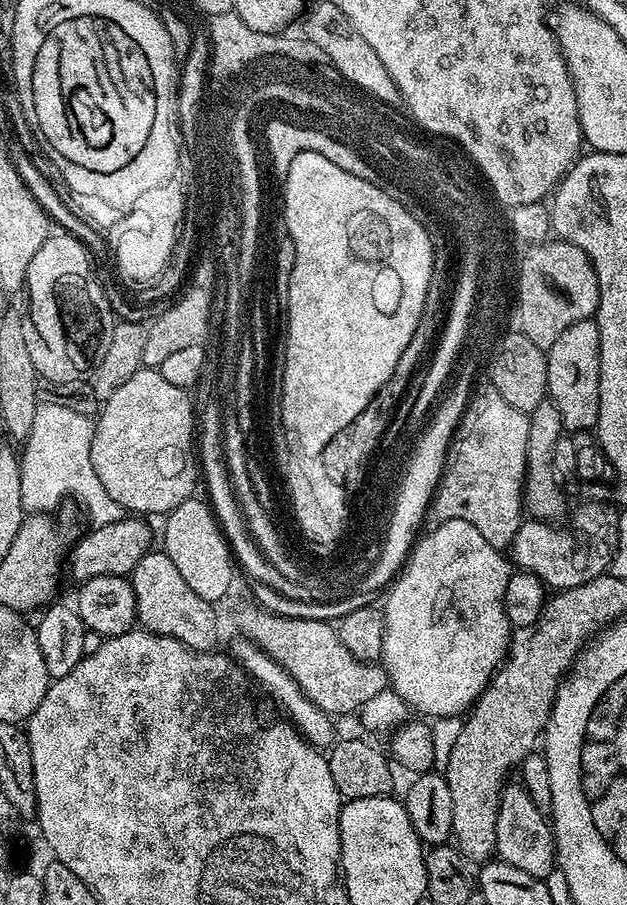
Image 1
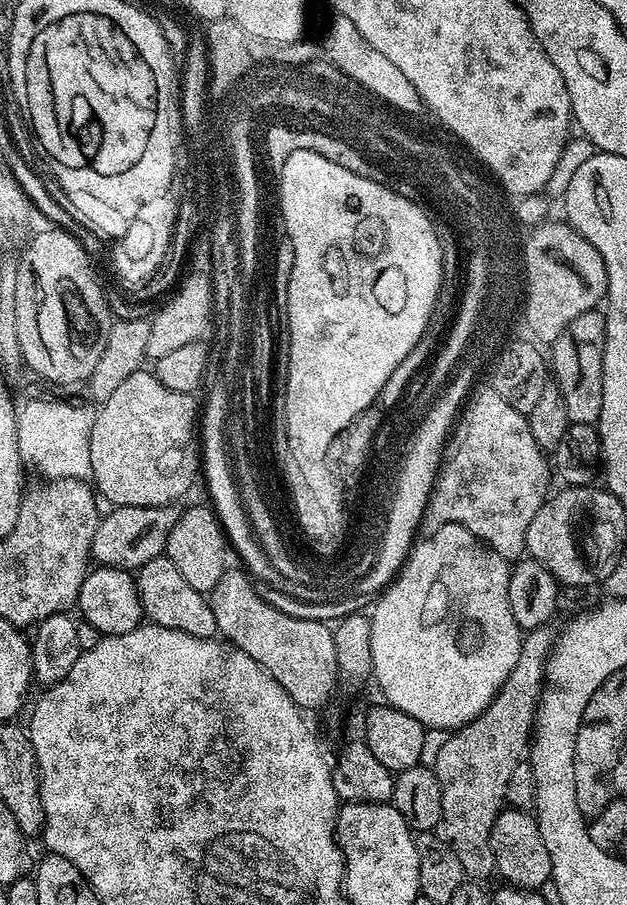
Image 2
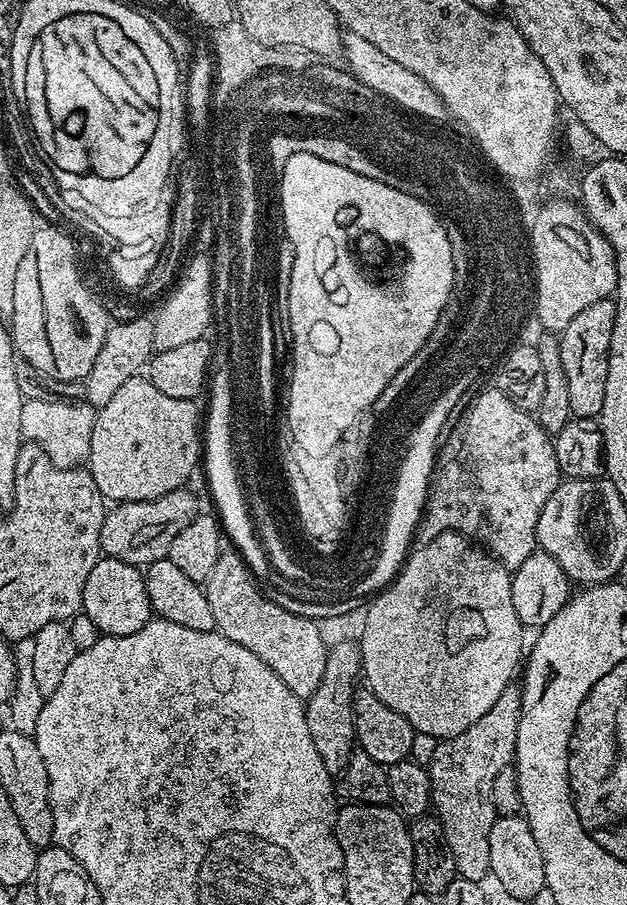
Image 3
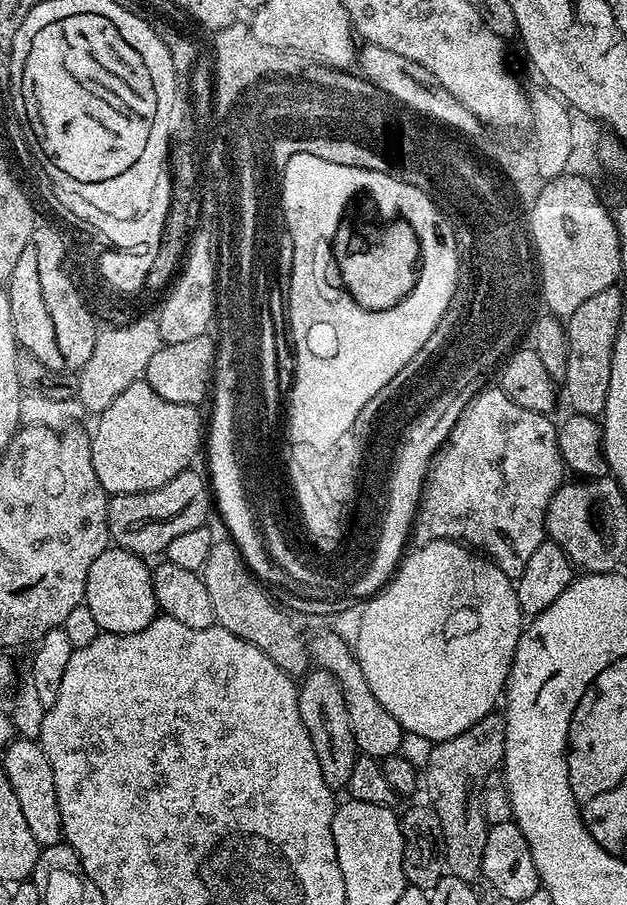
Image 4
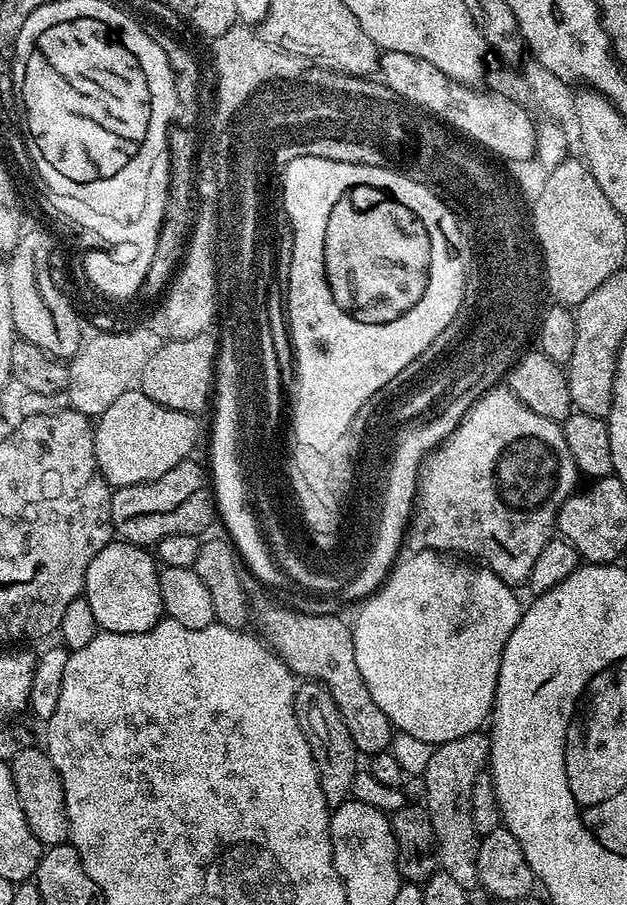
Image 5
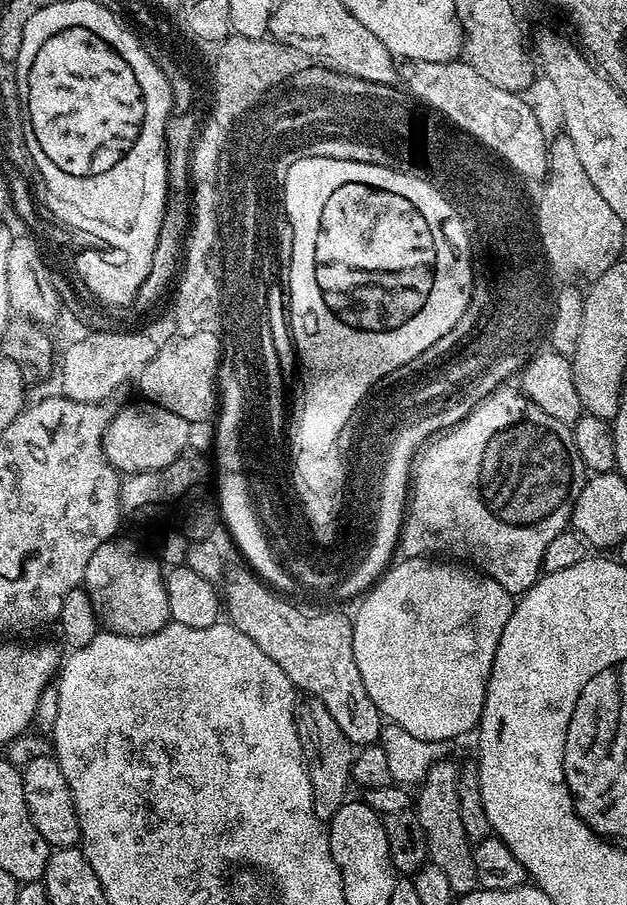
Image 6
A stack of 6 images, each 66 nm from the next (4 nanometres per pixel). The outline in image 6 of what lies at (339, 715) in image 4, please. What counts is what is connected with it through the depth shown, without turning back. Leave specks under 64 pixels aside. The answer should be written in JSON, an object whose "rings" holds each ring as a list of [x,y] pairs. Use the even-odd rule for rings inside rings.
{"rings":[[[307,694],[301,695],[294,705],[294,718],[298,738],[302,742],[304,761],[308,764],[314,814],[327,822],[349,799],[348,784],[350,785],[352,780],[354,746],[346,738],[346,734],[342,734],[330,710],[326,710],[326,706],[318,698]]]}

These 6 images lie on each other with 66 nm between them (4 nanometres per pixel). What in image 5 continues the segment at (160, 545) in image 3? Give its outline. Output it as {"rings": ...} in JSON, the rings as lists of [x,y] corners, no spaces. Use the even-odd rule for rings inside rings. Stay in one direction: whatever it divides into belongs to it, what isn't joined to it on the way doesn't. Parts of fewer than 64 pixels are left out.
{"rings":[[[192,458],[183,460],[174,466],[174,470],[166,470],[162,478],[115,489],[112,494],[112,527],[115,535],[127,544],[155,546],[170,534],[204,534],[218,509],[209,473],[205,469],[203,472],[194,461]]]}

